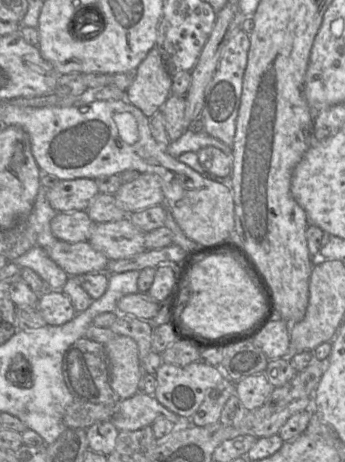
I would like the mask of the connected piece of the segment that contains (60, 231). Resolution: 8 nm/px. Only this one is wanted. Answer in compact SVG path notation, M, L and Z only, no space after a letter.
M86 211L58 212L50 228L58 240L75 243L88 241L94 224Z

